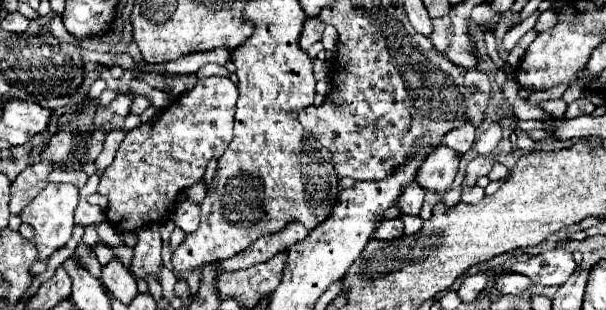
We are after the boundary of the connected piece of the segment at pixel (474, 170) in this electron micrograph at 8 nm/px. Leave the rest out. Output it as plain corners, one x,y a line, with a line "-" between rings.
476,157
468,163
466,167
466,175
464,175
464,185
462,189
468,189
472,185
476,185
476,179
482,177
482,175
488,175
492,171
492,167
496,165
496,159
490,159
490,157

